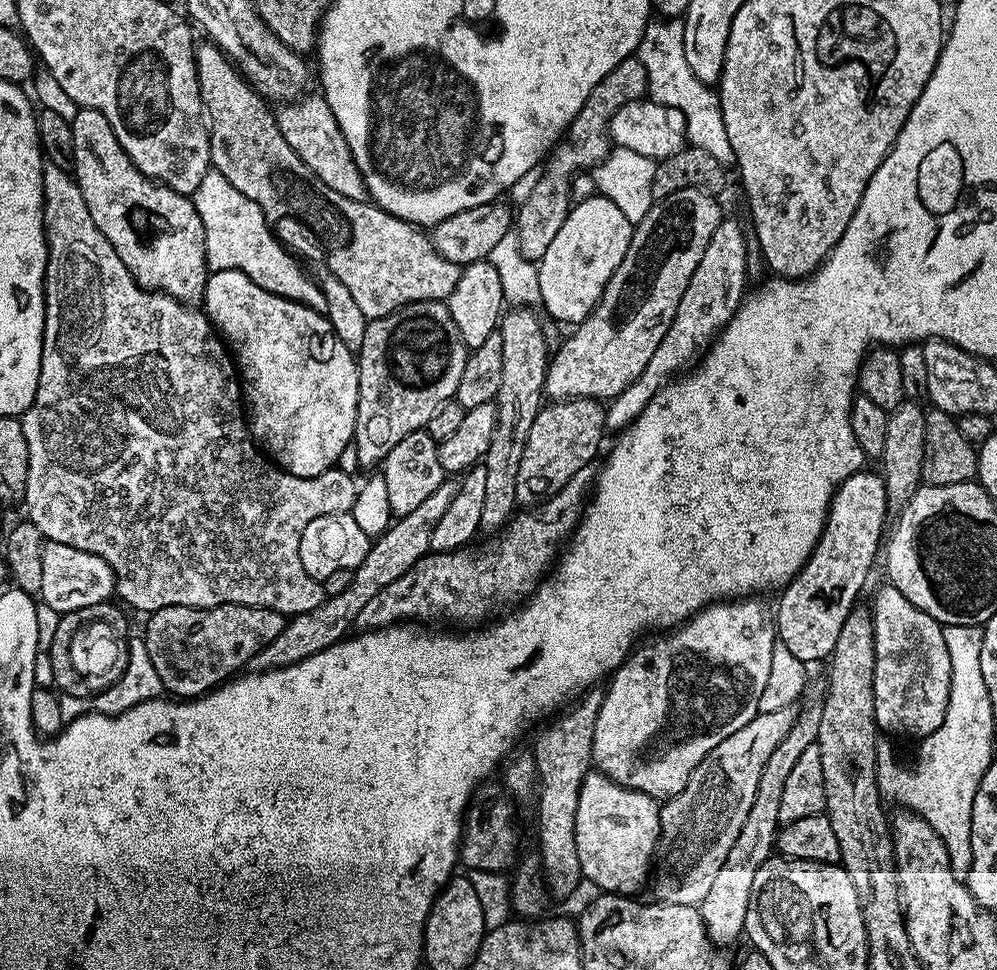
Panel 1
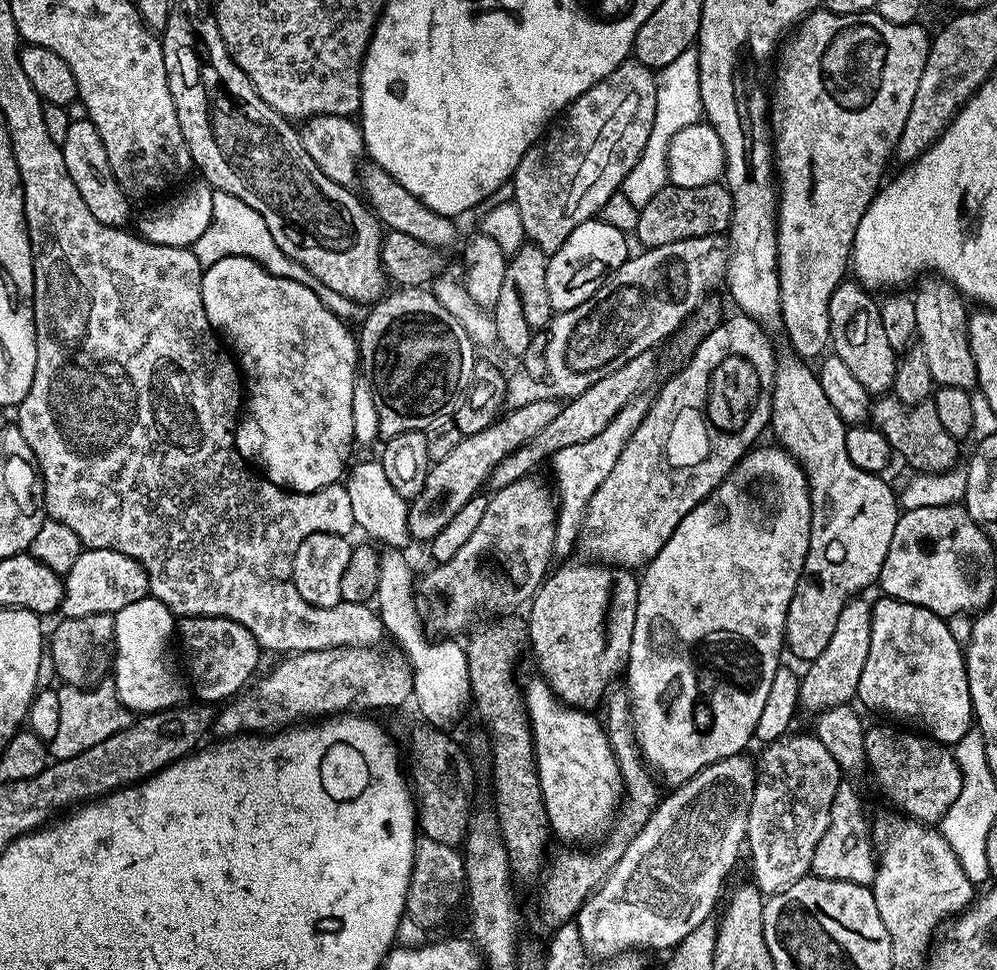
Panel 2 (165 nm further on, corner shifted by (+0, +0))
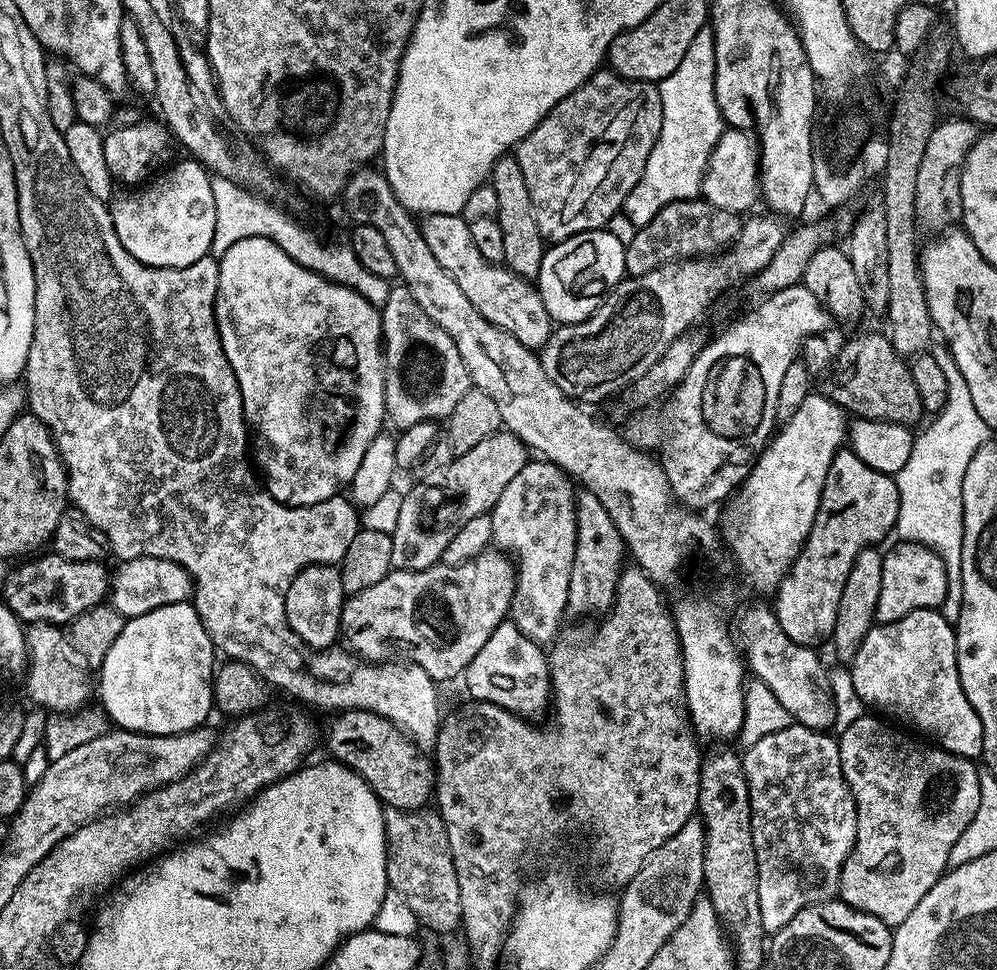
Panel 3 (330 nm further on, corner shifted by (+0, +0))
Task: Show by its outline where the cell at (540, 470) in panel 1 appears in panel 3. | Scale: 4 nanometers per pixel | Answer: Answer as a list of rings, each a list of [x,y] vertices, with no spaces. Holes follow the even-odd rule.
[[[492,546],[485,548],[483,552],[479,552],[472,560],[468,560],[466,563],[459,564],[458,566],[446,566],[441,562],[430,566],[426,570],[418,570],[417,572],[393,570],[388,573],[386,578],[382,578],[382,582],[378,582],[375,586],[369,586],[361,592],[351,593],[345,599],[344,609],[340,615],[342,640],[345,640],[343,643],[365,662],[388,662],[393,658],[403,658],[405,661],[422,666],[422,670],[426,670],[426,674],[430,674],[430,678],[434,681],[443,682],[443,680],[452,680],[455,676],[457,679],[457,677],[464,673],[466,666],[470,666],[470,662],[474,662],[474,654],[478,654],[478,650],[482,650],[482,646],[486,646],[486,638],[490,638],[490,634],[509,615],[515,585],[516,574],[513,563],[505,553]]]

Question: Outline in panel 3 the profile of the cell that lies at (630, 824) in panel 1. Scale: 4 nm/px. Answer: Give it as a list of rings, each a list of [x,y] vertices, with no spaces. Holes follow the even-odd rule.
[[[508,618],[486,638],[486,646],[474,654],[474,662],[470,662],[462,674],[463,680],[472,700],[497,704],[521,718],[532,718],[540,704],[547,705],[550,700],[550,669],[545,649],[526,638]]]

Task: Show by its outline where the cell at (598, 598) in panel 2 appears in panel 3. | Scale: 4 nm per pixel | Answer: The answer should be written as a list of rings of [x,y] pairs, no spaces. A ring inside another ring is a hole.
[[[580,490],[576,493],[576,545],[574,566],[570,570],[567,615],[588,616],[591,612],[607,613],[616,600],[616,587],[620,574],[626,567],[626,549],[614,518],[610,518],[606,506],[598,502],[594,493]]]

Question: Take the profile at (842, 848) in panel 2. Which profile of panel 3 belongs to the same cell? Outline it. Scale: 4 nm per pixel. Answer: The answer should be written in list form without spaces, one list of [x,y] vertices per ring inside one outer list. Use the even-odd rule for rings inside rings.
[[[867,715],[868,716],[860,716],[857,720],[850,721],[849,724],[845,726],[844,733],[838,736],[842,774],[846,778],[848,788],[852,791],[852,797],[856,803],[856,813],[858,814],[856,841],[850,850],[850,854],[846,858],[846,862],[842,866],[838,896],[839,899],[843,900],[844,903],[851,906],[851,908],[857,908],[866,914],[874,914],[874,918],[878,918],[883,924],[895,926],[906,922],[906,918],[910,918],[910,910],[914,910],[914,906],[918,906],[918,902],[922,902],[922,898],[926,898],[928,891],[937,884],[940,877],[944,875],[946,869],[949,867],[948,859],[950,858],[950,850],[954,850],[954,842],[958,842],[958,838],[962,838],[962,830],[966,830],[966,826],[970,826],[970,822],[974,819],[974,814],[978,814],[981,769],[979,767],[975,768],[975,766],[972,765],[975,763],[967,756],[950,754],[945,748],[933,746],[923,739],[913,738],[911,735],[897,730],[891,723],[881,719],[879,715]]]

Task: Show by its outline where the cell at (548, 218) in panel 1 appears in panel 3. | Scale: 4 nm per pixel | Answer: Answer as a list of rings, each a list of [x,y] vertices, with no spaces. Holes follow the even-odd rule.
[[[601,70],[578,86],[574,94],[566,94],[514,149],[534,201],[534,214],[538,214],[538,230],[545,241],[559,242],[579,232],[603,229],[608,220],[623,209],[624,199],[642,178],[646,158],[650,158],[650,150],[654,150],[661,130],[662,98],[655,83],[627,80],[614,71]]]

